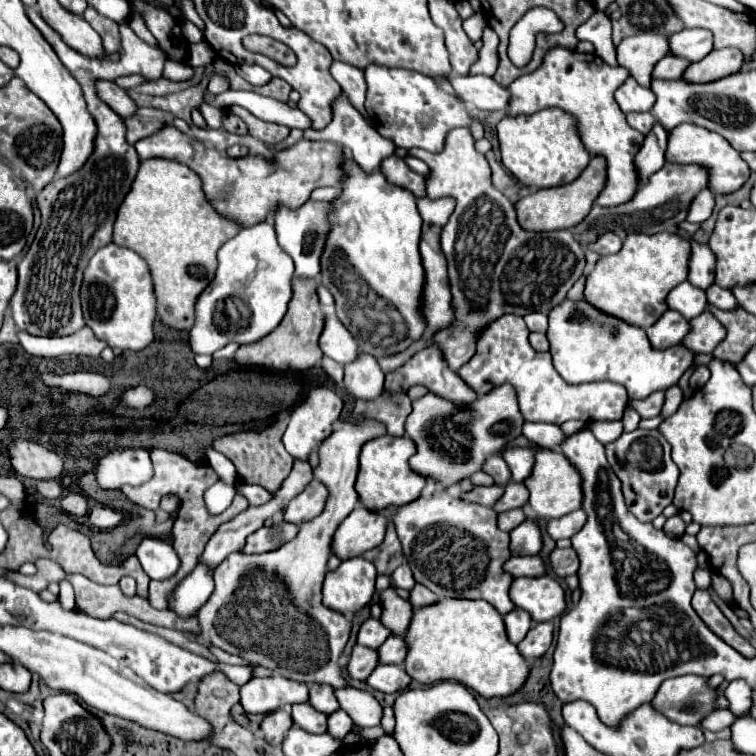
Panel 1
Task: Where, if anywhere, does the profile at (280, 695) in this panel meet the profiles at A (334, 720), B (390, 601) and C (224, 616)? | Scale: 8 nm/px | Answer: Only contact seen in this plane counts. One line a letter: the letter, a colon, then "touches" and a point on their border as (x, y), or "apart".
A: apart
B: apart
C: touches (291, 678)

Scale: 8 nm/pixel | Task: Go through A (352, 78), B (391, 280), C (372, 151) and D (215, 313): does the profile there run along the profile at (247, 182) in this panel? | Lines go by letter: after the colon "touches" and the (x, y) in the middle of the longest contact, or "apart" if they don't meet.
A: apart
B: touches (341, 170)
C: touches (326, 142)
D: touches (255, 223)

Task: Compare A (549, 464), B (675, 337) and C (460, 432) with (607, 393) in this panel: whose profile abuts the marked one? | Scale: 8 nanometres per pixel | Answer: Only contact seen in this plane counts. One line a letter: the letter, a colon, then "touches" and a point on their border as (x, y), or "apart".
A: apart
B: apart
C: touches (515, 396)

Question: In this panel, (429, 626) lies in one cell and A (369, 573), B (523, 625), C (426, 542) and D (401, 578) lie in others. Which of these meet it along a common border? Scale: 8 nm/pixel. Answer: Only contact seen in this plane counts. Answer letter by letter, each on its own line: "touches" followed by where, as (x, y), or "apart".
A: apart
B: touches (506, 632)
C: touches (475, 599)
D: apart

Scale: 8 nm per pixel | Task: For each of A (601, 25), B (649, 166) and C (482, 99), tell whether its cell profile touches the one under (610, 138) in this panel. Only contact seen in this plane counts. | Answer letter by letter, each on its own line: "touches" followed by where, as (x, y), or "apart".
A: touches (604, 61)
B: touches (633, 161)
C: touches (509, 98)

